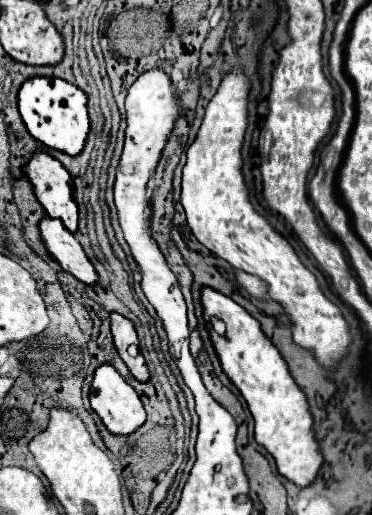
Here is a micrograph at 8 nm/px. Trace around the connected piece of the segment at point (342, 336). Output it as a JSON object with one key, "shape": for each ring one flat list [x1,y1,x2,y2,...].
{"shape":[[238,68,226,70,218,92,206,106,198,136,186,152,188,160,182,172,180,202,184,206,188,226,198,242,202,242,216,256,230,262,234,268,256,274,268,282,268,294,286,308,292,320,296,344,312,350,320,364,332,368,348,352,348,324,342,318,340,308,322,294,314,274,304,268,288,240,282,238,248,200,248,190,240,172,240,148,248,118,248,88,248,80]]}

